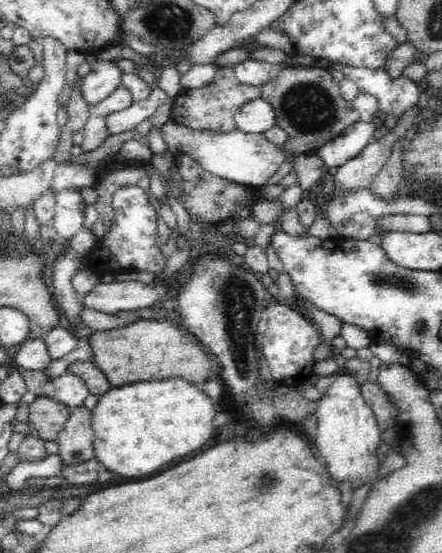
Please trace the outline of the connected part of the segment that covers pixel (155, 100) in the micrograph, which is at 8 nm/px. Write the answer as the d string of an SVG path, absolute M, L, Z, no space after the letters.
M153 85L152 93L148 95L148 99L132 102L132 105L126 109L106 115L105 128L110 135L134 129L144 119L152 117L156 113L156 109L160 105L164 105L168 98L168 94L160 86Z

